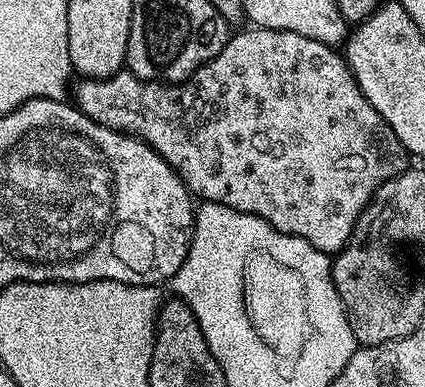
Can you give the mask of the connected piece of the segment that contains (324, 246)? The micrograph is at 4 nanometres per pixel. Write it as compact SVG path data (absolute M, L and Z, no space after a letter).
M247 27L247 32L238 32L229 37L226 45L216 54L216 58L208 64L201 64L198 71L193 72L190 79L181 86L171 86L166 82L155 82L152 80L140 80L136 74L129 70L117 72L106 80L81 81L78 88L78 100L76 107L83 112L92 122L103 124L111 128L113 132L123 131L128 136L137 136L154 149L164 162L176 173L185 183L187 188L199 201L211 204L223 204L229 208L235 208L241 212L252 212L255 216L264 218L273 228L284 234L292 234L304 238L312 246L316 246L321 252L337 254L342 247L350 240L358 216L365 210L374 192L384 182L388 182L393 176L407 171L408 153L406 147L396 138L392 126L388 126L386 119L380 115L364 98L352 70L346 64L346 57L341 51L335 50L331 45L321 44L312 38L304 38L304 34L292 34L281 32L271 28Z

